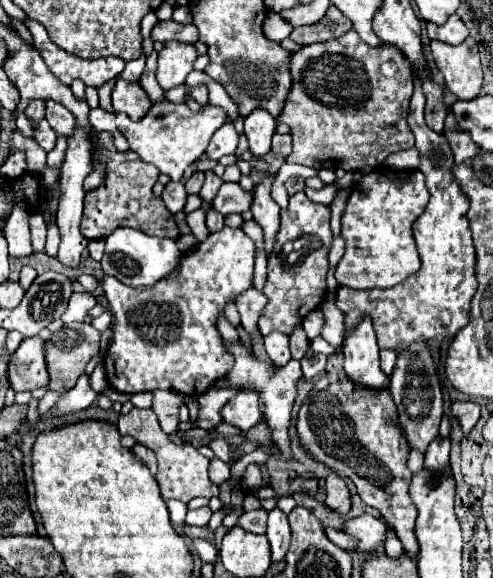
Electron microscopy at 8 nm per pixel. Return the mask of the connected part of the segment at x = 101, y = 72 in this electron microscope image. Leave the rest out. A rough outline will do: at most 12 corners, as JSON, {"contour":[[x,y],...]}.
{"contour":[[25,18],[45,66],[65,86],[101,88],[123,72],[113,56],[75,58],[45,26]]}

